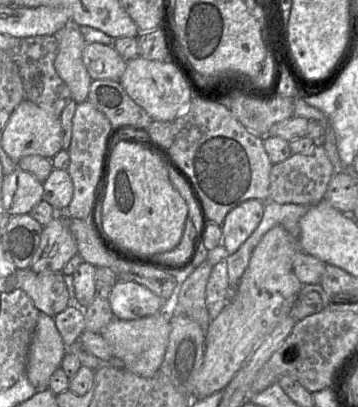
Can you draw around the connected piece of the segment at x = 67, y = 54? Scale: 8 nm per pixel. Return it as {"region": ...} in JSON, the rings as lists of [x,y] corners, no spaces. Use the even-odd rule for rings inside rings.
{"region":[[[69,21],[57,31],[58,53],[54,67],[60,78],[67,84],[71,98],[78,104],[87,100],[92,81],[82,59],[82,53],[87,42],[80,26]]]}

